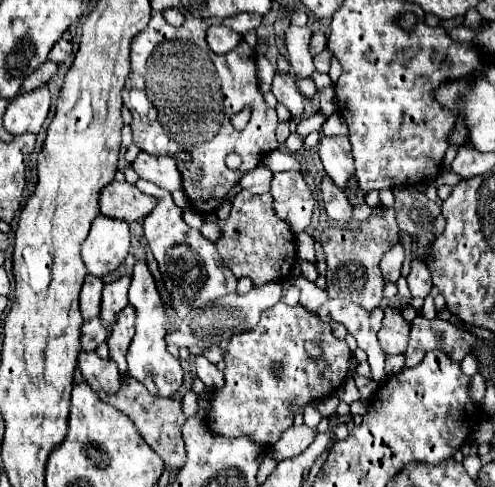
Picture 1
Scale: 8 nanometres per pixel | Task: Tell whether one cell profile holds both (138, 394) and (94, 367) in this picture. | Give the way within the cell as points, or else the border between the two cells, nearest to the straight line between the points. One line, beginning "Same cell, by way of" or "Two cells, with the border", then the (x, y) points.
Two cells, with the border (98, 392), (105, 391), (107, 394), (116, 394), (118, 391), (120, 391), (122, 377)

